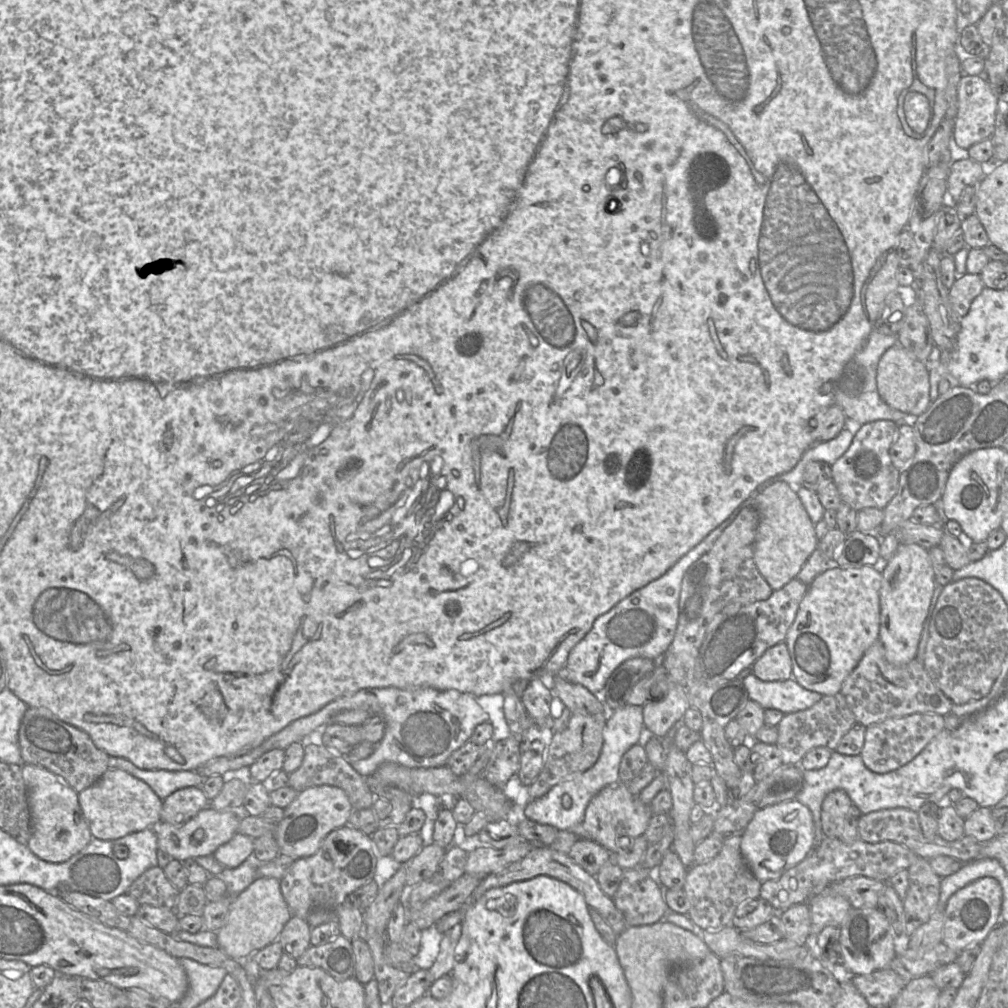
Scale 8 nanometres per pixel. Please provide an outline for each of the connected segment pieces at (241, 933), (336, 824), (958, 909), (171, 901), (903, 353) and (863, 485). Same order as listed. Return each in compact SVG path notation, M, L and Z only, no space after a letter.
M258 877L238 896L232 897L226 923L216 931L218 947L233 959L245 959L278 940L292 917L281 892L280 880Z
M321 785L299 792L296 799L284 808L284 817L275 829L274 838L281 855L295 860L312 856L330 832L347 825L352 810L347 794L340 788Z
M992 877L980 878L958 890L944 909L942 943L957 953L972 945L981 944L999 925L1002 901L1001 885Z
M155 866L142 873L130 885L127 894L139 904L175 909L180 891L168 880L164 870Z
M900 344L890 347L881 356L877 366L876 383L882 400L901 412L919 416L931 404L929 370Z
M876 420L861 425L854 435L848 450L831 466L832 481L835 483L842 502L859 511L865 507L884 509L898 490L900 470L892 463L889 449L898 434L898 425L891 420Z

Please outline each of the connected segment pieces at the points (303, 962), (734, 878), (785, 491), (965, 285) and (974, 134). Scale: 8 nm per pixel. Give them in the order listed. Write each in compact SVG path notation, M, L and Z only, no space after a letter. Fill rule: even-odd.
M343 935L323 945L311 945L296 960L300 966L321 968L337 980L355 977L356 959L352 941Z
M741 835L723 841L719 854L705 864L688 869L684 892L690 903L687 916L703 930L716 930L731 925L737 907L744 901L760 897L762 882L752 873L741 849Z
M784 481L765 484L754 496L752 506L759 514L759 525L754 541L755 564L772 588L781 589L799 571L818 546L818 538L797 491Z
M965 273L958 276L949 289L951 308L959 320L968 313L973 300L981 293L985 285L978 274Z
M962 75L957 105L953 147L968 150L973 144L991 138L995 130L997 95L984 75Z

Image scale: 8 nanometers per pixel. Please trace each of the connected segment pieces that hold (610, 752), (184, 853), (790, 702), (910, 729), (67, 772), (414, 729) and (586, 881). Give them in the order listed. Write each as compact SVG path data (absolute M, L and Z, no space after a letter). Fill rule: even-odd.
M626 705L621 709L609 712L602 735L603 745L597 762L581 775L572 776L554 786L540 799L532 800L525 808L526 819L552 826L559 832L572 832L580 839L587 839L583 821L588 804L602 789L619 783L619 766L622 757L630 748L642 743L645 739L643 707Z
M207 806L182 825L161 821L151 828L157 835L158 849L167 852L174 859L184 861L189 858L213 855L219 846L230 841L237 833L242 815L244 813L217 811Z
M750 673L743 680L749 699L765 710L776 709L784 714L806 710L816 704L823 695L800 686L795 679L761 681Z
M915 713L888 718L866 727L861 758L872 772L885 774L912 761L940 732L945 729L945 716L929 713Z
M44 707L27 708L20 724L18 742L24 764L36 765L54 773L77 793L92 786L109 769L110 756L96 747L86 732L60 720Z
M427 686L362 689L330 702L314 714L295 720L266 739L260 746L266 752L274 749L285 750L293 743L303 743L305 746L307 741L317 737L333 715L348 710L365 710L383 720L385 731L382 740L374 744L375 750L370 757L350 763L361 776L373 776L378 767L385 762L409 768L443 767L454 751L469 742L475 728L489 721L489 715L474 697L476 695L456 690L436 690Z
M548 846L534 847L521 860L512 863L511 865L500 871L491 873L483 877L479 885L473 891L469 905L478 900L490 889L504 887L515 882L530 880L541 875L560 880L581 893L584 896L587 905L591 909L596 910L601 915L601 917L609 924L609 926L617 936L627 928L627 924L623 915L615 907L613 900L605 895L600 889L595 877L584 871L578 864L572 861L568 855L553 850Z

